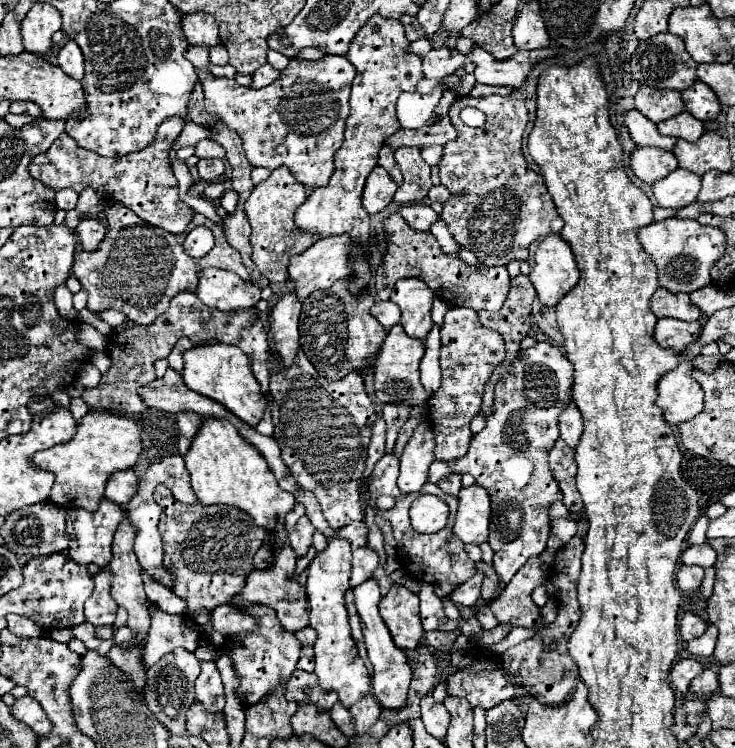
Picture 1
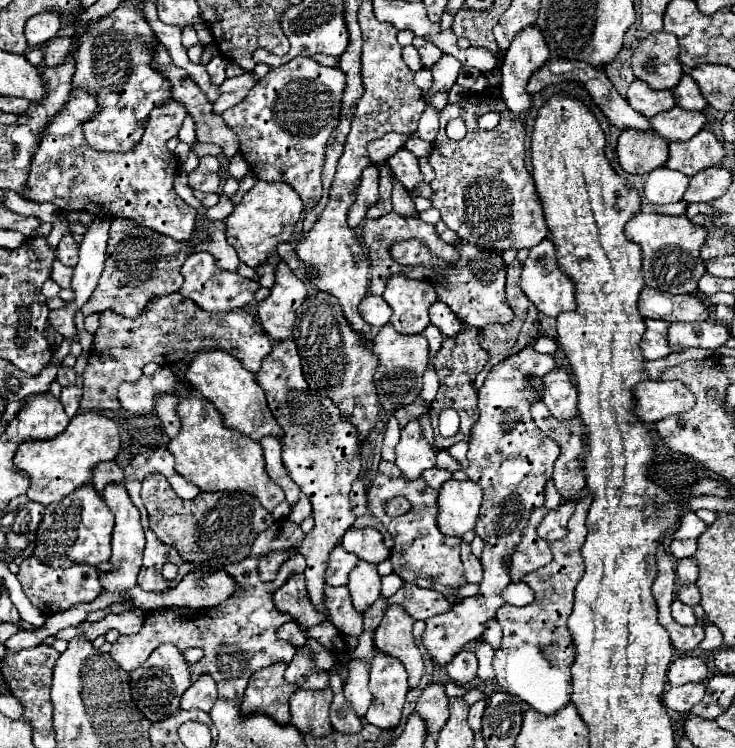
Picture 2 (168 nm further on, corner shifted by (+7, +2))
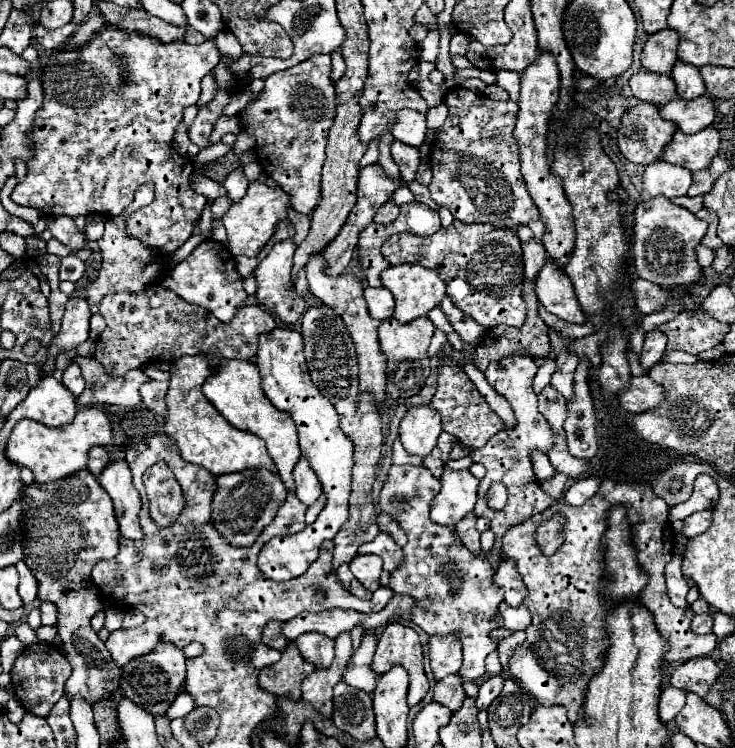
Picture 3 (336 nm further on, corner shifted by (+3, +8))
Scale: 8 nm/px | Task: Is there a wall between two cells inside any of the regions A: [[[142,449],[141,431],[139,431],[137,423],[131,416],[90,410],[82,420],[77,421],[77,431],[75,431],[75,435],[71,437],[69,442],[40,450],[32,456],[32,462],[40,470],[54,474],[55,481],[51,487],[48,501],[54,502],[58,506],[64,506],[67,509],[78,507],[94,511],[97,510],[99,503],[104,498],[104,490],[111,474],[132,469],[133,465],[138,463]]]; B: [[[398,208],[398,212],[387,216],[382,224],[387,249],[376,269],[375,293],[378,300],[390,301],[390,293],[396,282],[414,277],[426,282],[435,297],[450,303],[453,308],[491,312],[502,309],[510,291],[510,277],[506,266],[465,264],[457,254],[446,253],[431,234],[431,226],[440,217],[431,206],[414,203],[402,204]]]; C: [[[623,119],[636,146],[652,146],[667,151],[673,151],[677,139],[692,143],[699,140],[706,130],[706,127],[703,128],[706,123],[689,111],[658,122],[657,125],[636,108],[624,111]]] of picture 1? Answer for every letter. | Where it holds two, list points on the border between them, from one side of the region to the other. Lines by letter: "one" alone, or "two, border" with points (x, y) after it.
A: one
B: two, border (398, 212), (414, 229), (429, 231)
C: two, border (657, 125), (656, 128), (663, 135), (678, 138)

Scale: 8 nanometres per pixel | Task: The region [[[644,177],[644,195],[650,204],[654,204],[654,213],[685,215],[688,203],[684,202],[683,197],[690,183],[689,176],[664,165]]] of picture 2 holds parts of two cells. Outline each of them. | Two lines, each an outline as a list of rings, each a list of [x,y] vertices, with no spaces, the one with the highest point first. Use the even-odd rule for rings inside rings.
[[[661,166],[645,175],[644,195],[650,204],[667,205],[681,202],[690,177],[677,170]]]
[[[684,200],[667,205],[654,205],[654,213],[667,216],[681,216],[685,215],[687,207],[688,203],[684,202]]]

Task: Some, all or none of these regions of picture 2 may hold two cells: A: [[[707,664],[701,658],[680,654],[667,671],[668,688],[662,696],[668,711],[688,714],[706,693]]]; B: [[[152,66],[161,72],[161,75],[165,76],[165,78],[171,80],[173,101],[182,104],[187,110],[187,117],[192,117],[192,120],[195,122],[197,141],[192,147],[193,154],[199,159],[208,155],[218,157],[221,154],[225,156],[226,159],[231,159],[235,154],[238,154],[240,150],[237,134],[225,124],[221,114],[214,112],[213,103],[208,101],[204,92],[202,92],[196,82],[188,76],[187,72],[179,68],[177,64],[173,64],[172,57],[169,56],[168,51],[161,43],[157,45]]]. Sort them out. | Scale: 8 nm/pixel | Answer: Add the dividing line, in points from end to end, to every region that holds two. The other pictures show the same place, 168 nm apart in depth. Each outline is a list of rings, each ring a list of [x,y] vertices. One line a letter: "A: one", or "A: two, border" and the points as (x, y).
A: two, border (705, 681), (686, 682), (668, 687)
B: two, border (197, 141), (215, 143), (221, 149), (221, 153)

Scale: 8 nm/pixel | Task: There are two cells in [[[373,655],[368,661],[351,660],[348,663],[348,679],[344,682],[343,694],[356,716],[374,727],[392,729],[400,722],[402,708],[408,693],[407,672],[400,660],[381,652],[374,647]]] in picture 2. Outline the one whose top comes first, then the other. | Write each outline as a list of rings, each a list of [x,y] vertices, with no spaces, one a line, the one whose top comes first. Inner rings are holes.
[[[374,647],[369,660],[369,689],[372,702],[364,722],[392,729],[400,722],[408,693],[407,672],[400,660]]]
[[[351,660],[348,663],[348,679],[344,682],[343,694],[356,716],[364,721],[368,708],[372,702],[369,689],[369,662]]]

